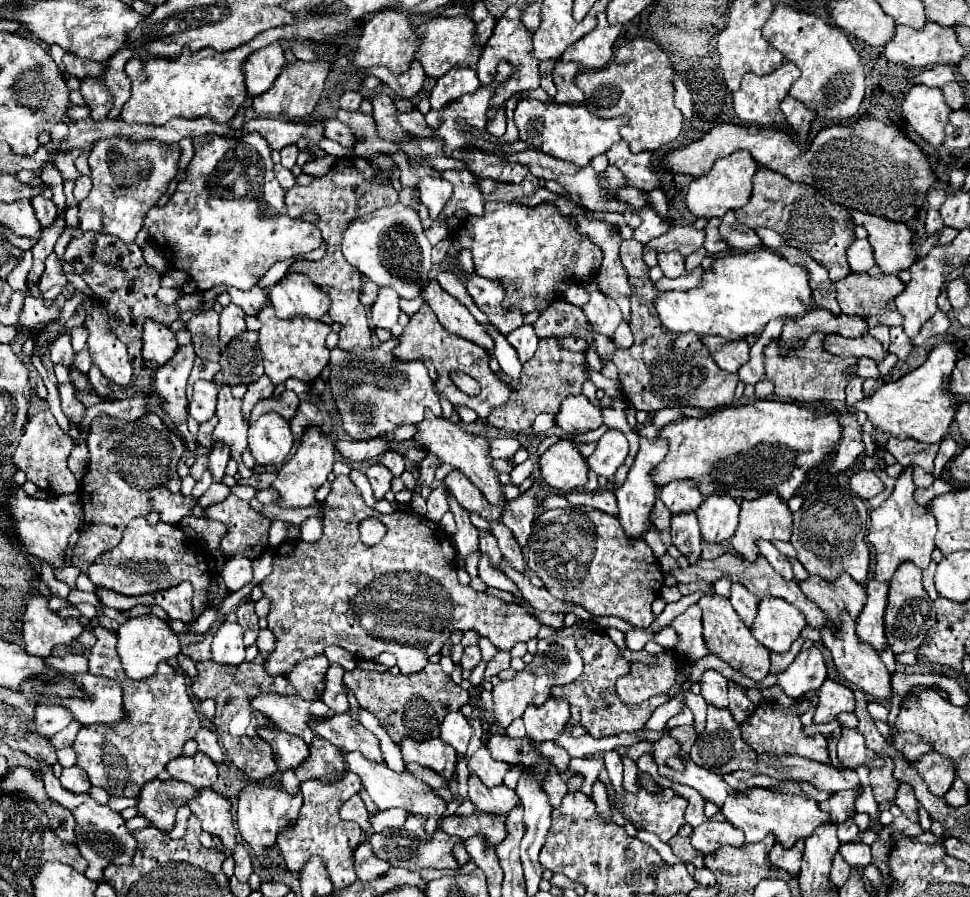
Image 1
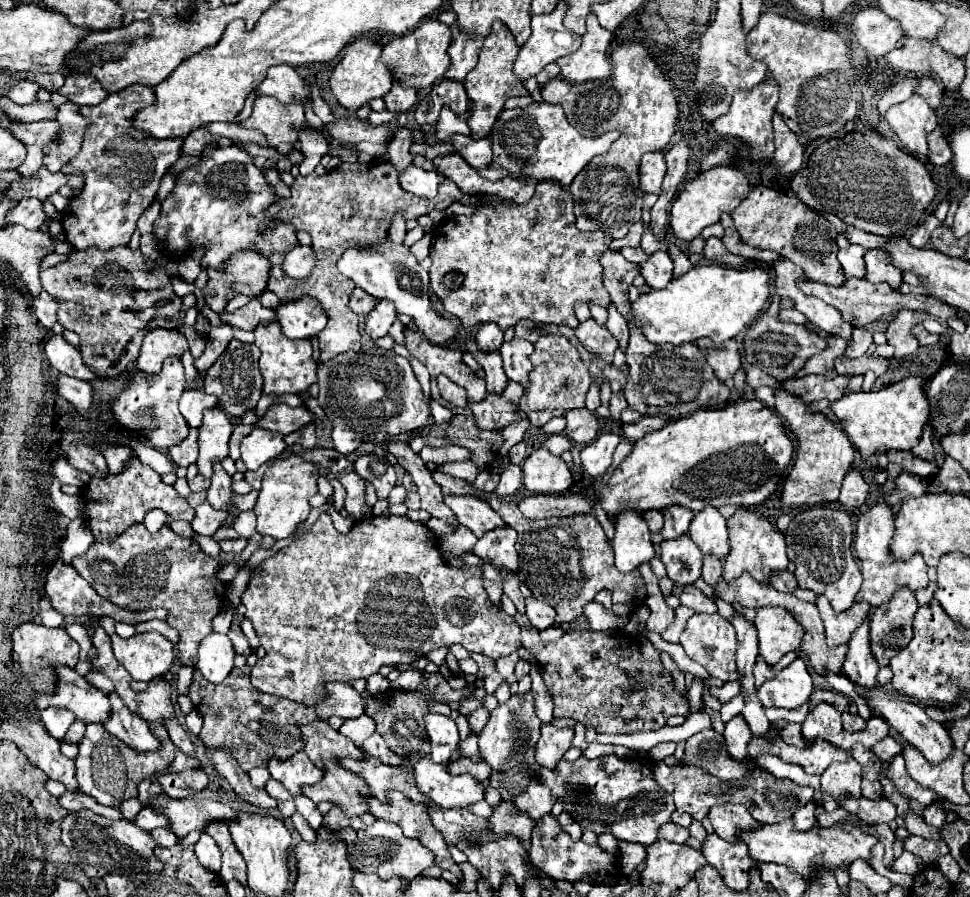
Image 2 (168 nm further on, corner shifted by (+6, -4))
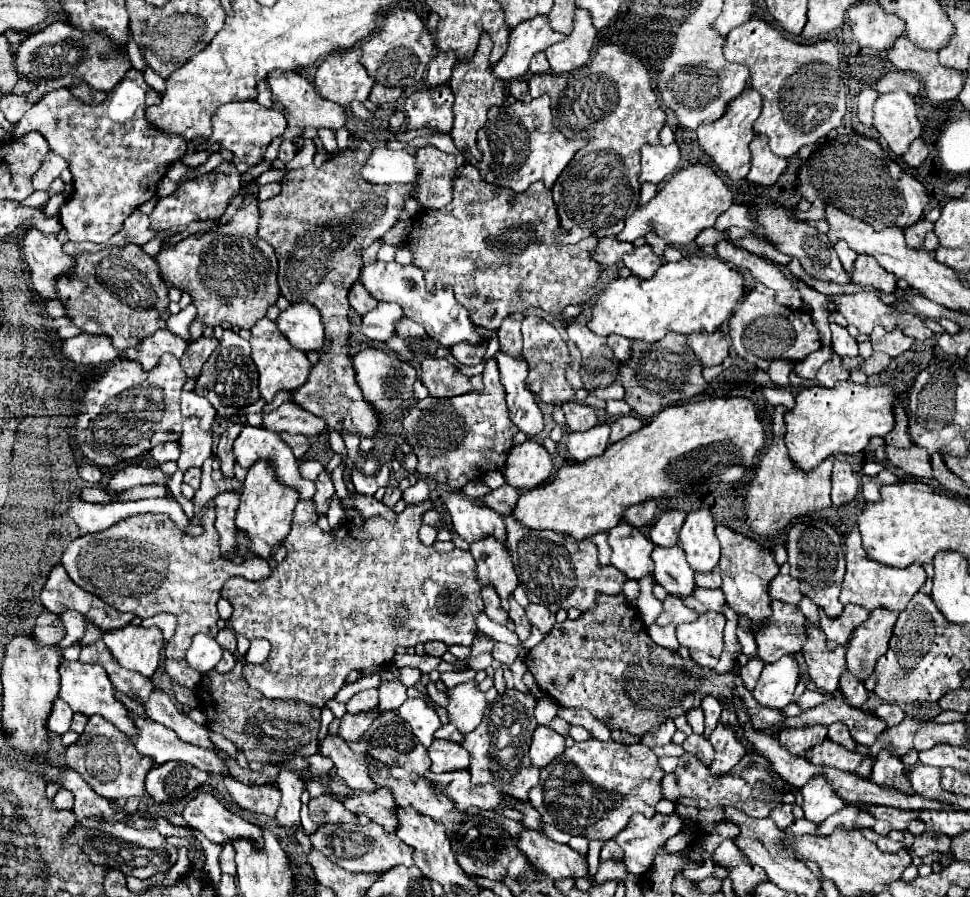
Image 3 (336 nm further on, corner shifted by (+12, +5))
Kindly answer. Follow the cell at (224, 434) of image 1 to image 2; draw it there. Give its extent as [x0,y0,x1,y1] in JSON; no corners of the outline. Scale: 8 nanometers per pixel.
[198,407,232,477]

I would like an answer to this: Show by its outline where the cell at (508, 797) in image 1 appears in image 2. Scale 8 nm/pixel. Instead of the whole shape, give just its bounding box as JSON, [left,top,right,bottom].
[488,799,536,841]

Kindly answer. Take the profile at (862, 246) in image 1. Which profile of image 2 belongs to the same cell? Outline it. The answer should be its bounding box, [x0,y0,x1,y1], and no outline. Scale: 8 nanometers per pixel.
[838,245,866,277]

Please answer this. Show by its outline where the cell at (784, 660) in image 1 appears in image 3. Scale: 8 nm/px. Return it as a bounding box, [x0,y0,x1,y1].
[740,658,764,692]

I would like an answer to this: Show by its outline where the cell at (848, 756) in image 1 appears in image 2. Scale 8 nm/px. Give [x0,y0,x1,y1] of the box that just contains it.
[822,757,864,805]

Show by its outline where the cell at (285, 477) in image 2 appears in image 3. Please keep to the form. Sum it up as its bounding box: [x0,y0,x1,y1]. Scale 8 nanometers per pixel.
[236,462,298,560]

